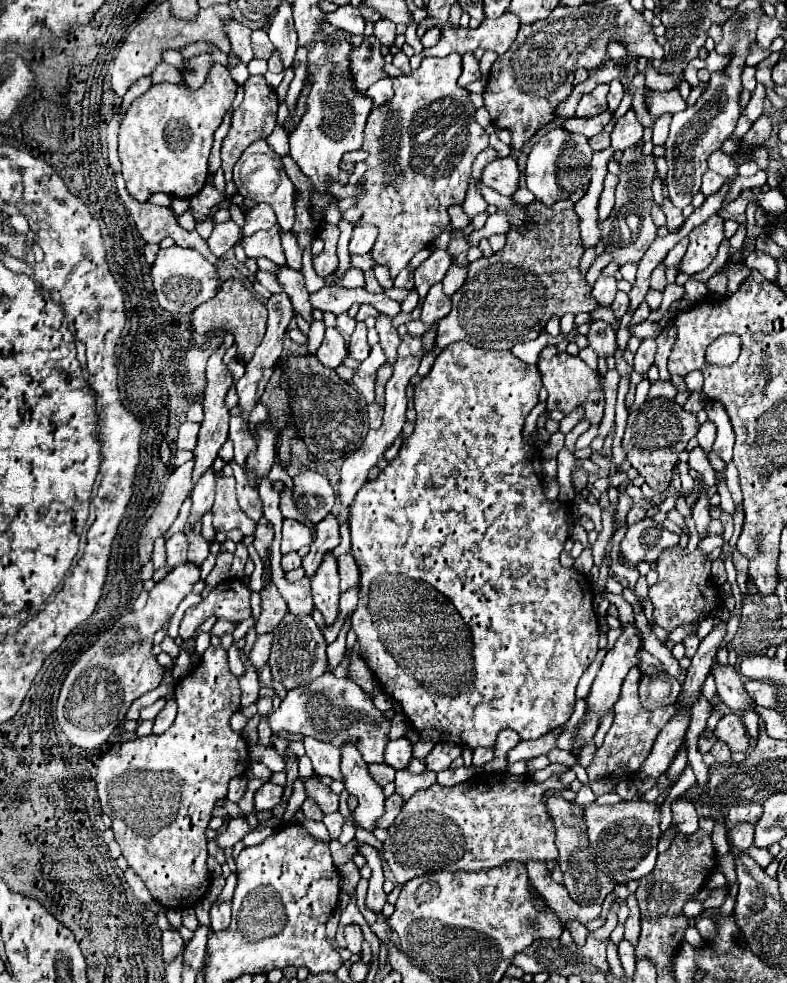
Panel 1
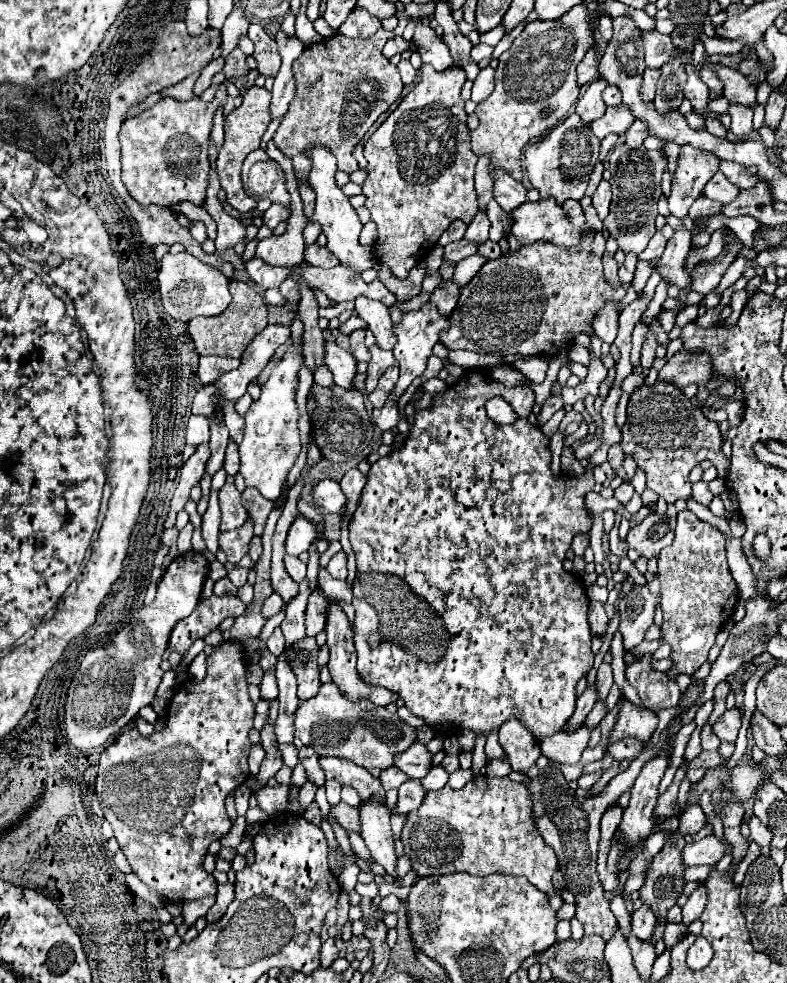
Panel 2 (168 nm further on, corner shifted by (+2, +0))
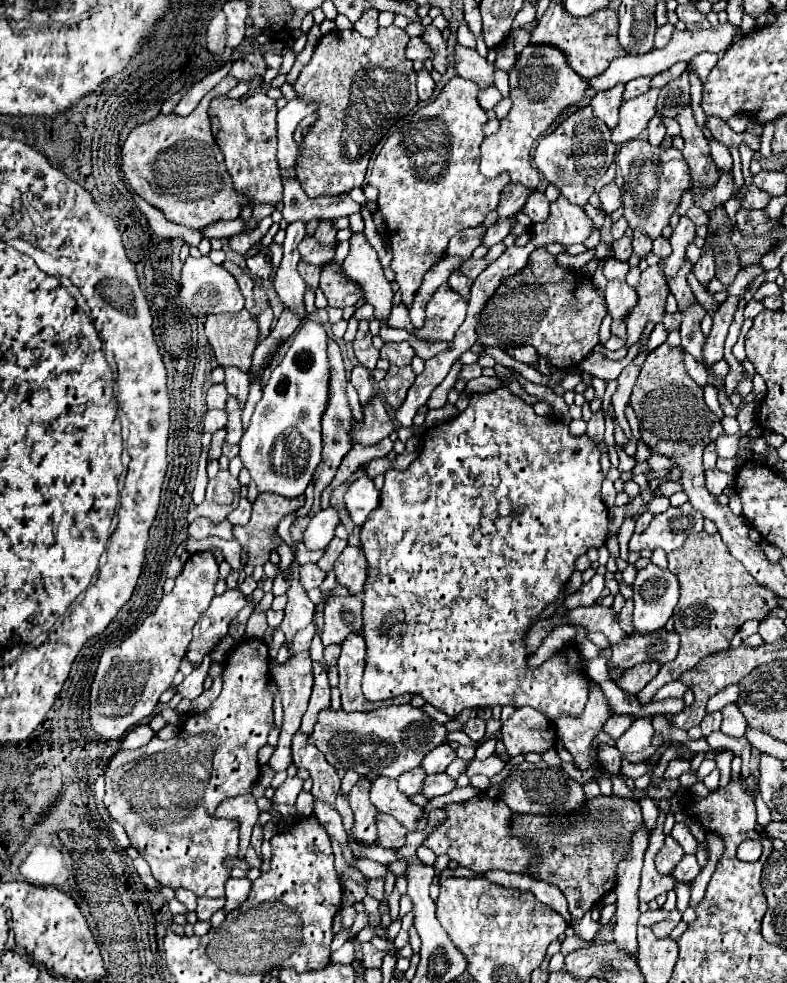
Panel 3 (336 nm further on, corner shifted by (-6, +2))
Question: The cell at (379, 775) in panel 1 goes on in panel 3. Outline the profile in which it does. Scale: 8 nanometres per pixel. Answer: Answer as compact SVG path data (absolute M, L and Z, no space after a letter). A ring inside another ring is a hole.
M416 767L416 769L406 771L398 777L398 789L406 795L416 795L422 791L424 779L426 779L426 773L422 771L422 767Z

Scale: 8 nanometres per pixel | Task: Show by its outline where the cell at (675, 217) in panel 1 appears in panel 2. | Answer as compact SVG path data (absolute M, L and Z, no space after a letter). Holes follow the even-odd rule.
M686 227L674 229L672 239L668 239L666 251L654 261L654 269L666 279L680 288L690 285L690 275L684 273L684 263L690 251L690 231Z

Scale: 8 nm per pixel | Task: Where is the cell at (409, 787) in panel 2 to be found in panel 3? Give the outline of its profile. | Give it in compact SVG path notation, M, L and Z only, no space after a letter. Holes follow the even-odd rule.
M436 773L436 775L428 775L424 781L424 795L426 797L438 797L438 795L446 795L456 787L454 779L448 779L446 773Z

